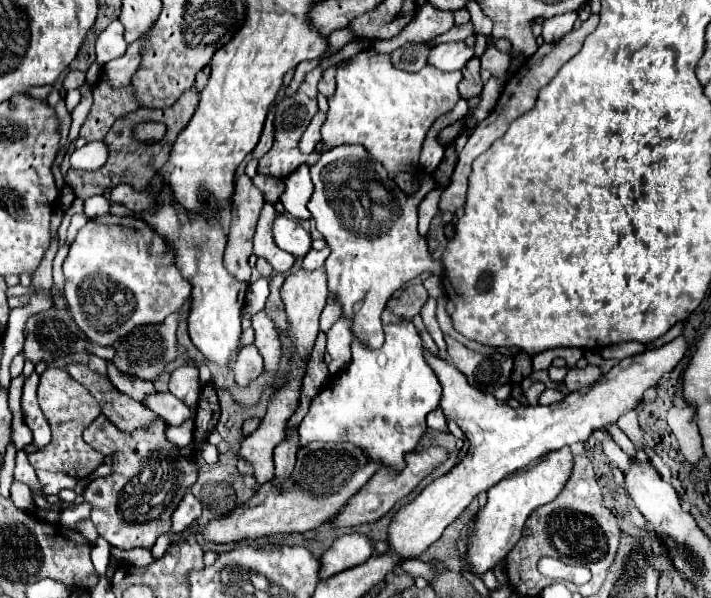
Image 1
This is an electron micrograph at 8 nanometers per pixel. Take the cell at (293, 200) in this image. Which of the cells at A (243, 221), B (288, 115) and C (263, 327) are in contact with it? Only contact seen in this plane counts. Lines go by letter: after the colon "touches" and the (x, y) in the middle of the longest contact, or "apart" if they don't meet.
A: apart
B: touches (296, 169)
C: apart

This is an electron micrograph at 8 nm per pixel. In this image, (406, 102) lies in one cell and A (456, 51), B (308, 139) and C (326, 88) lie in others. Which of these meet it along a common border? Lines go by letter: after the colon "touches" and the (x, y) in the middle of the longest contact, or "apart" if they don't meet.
A: touches (442, 69)
B: touches (321, 126)
C: touches (335, 81)

